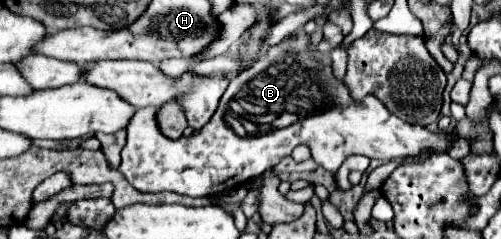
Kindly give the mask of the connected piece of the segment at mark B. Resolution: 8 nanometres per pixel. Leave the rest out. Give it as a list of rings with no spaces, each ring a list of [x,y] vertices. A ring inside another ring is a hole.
[[[303,30],[293,32],[291,38],[285,38],[281,44],[267,48],[261,58],[245,72],[235,76],[229,82],[229,88],[219,100],[219,108],[213,118],[191,138],[171,140],[161,134],[157,126],[157,106],[137,108],[133,118],[127,124],[127,144],[121,150],[119,172],[127,182],[139,192],[177,192],[185,196],[215,196],[225,190],[231,190],[237,184],[245,184],[253,178],[259,178],[265,170],[275,168],[285,156],[291,156],[297,144],[307,144],[311,156],[335,178],[343,160],[351,154],[363,154],[367,158],[395,160],[419,154],[423,148],[433,148],[433,152],[445,152],[449,138],[441,132],[429,132],[417,124],[409,124],[393,116],[385,104],[367,94],[361,100],[355,100],[343,80],[333,76],[333,66],[327,66],[315,58],[311,50],[311,36]]]

